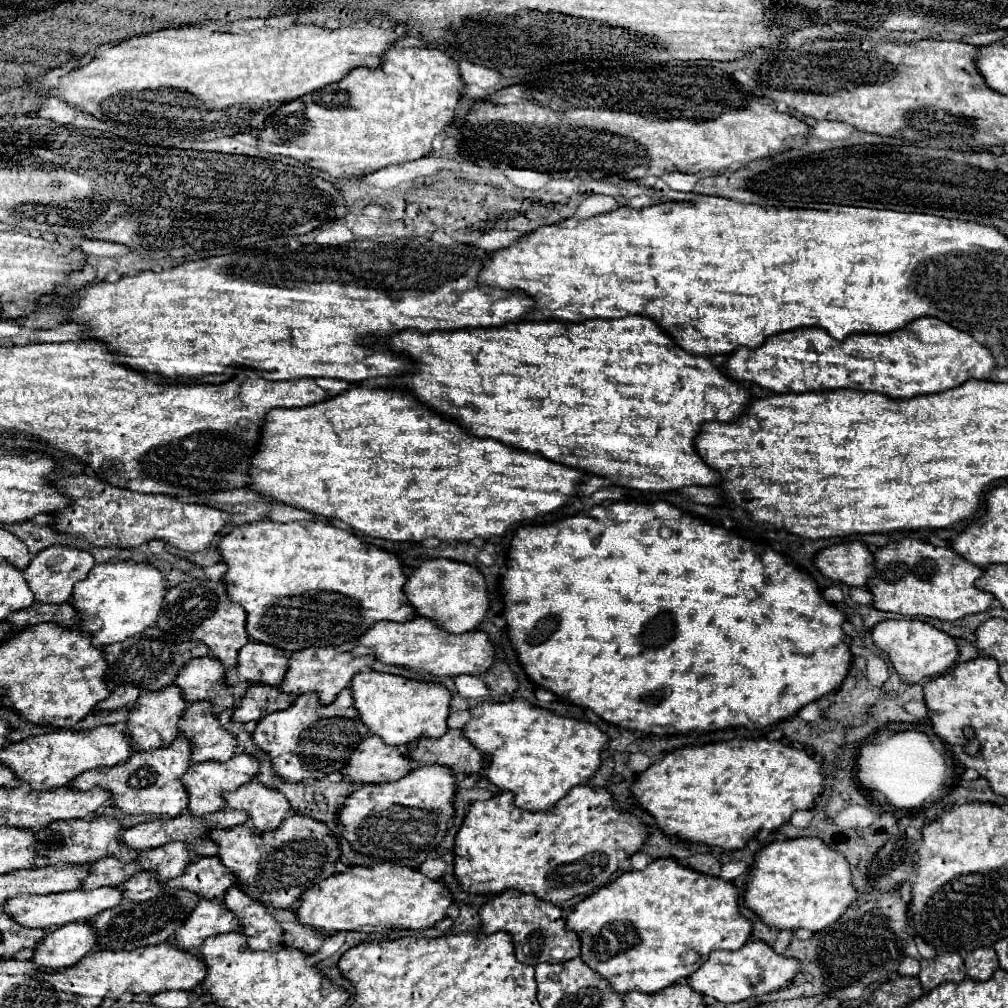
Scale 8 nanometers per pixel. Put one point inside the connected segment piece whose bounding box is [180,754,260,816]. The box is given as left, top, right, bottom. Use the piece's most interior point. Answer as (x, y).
(204, 783)

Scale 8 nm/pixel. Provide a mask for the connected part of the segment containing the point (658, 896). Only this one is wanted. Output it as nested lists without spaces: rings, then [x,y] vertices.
[[[658,858],[644,870],[632,870],[606,884],[574,906],[566,928],[580,936],[580,958],[610,982],[614,992],[660,992],[680,978],[688,978],[700,964],[684,964],[684,954],[696,950],[706,962],[714,950],[738,950],[746,944],[752,924],[738,912],[734,884],[680,866],[672,858]]]

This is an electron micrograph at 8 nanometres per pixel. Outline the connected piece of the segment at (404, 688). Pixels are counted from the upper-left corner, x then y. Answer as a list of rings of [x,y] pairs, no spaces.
[[[364,672],[356,674],[350,682],[354,708],[358,710],[358,716],[364,726],[368,726],[368,732],[372,736],[380,736],[384,744],[388,746],[404,746],[418,738],[440,738],[446,734],[446,718],[450,714],[450,692],[434,682],[420,682],[420,680],[408,680],[394,674],[382,674],[382,672]]]

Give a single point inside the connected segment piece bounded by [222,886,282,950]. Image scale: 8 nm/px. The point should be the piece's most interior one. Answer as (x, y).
(262, 932)

